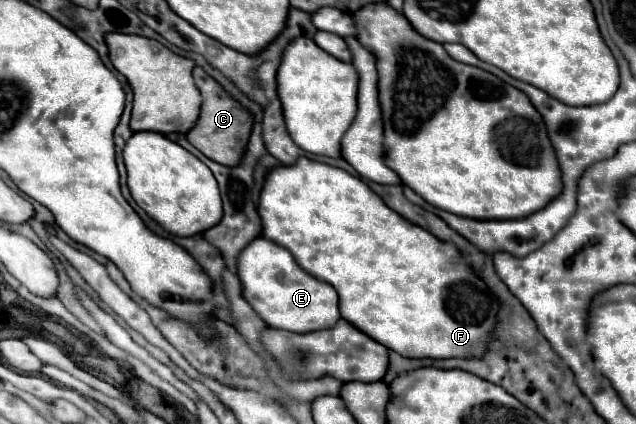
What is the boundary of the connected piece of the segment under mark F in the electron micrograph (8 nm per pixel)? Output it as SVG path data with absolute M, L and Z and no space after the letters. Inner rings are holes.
M310 159L276 167L266 177L258 215L262 219L262 235L286 247L310 275L334 285L340 295L342 319L348 319L350 325L374 341L410 359L466 359L486 355L490 335L498 321L498 299L486 283L474 275L474 269L454 243L442 243L426 229L392 211L358 177L340 167Z

